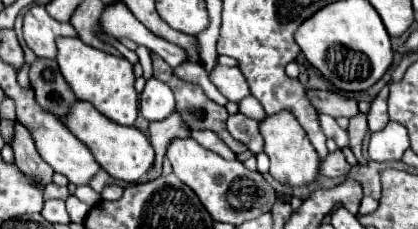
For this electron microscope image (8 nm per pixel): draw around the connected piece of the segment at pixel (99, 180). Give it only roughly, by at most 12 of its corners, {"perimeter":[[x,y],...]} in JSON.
{"perimeter":[[101,169],[90,181],[89,186],[101,193],[107,184],[130,187],[126,183],[114,179]]}

